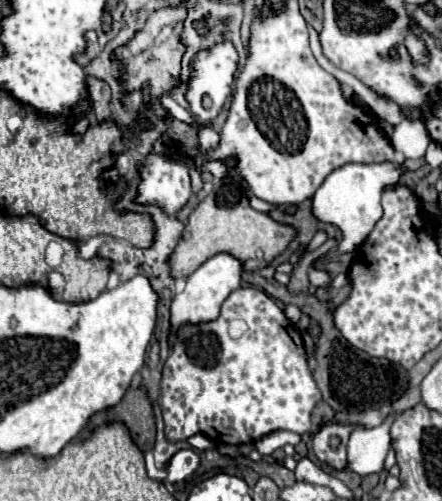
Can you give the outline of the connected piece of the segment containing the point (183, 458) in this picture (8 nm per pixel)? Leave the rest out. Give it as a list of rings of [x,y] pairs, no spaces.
[[[179,450],[173,458],[171,458],[171,462],[169,462],[169,466],[167,466],[167,480],[163,480],[163,482],[171,482],[171,484],[175,484],[175,482],[183,482],[187,476],[191,476],[197,468],[201,466],[201,458],[199,458],[199,454],[195,452],[195,450]]]

